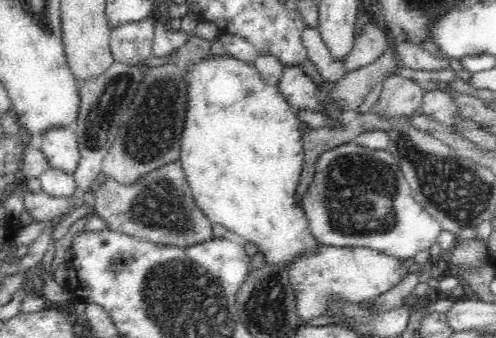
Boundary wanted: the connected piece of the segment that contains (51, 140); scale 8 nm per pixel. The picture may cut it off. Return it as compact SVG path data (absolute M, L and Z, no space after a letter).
M63 126L61 129L53 129L43 134L41 150L49 161L51 169L74 174L80 152L73 126Z

